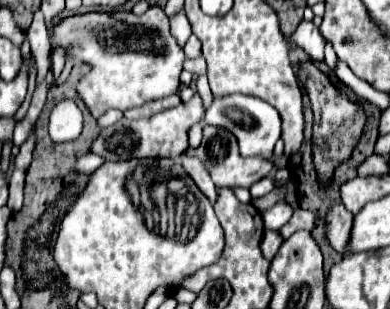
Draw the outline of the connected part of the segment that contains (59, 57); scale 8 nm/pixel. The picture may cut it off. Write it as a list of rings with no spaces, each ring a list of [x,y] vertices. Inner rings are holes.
[[[53,44],[53,56],[51,56],[53,66],[51,66],[51,70],[53,70],[55,78],[61,74],[61,70],[65,66],[65,60],[67,60],[67,50],[63,46],[59,46],[59,44]]]

